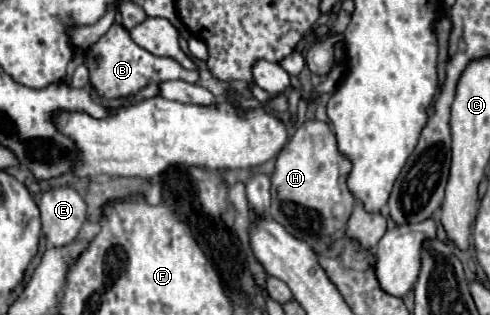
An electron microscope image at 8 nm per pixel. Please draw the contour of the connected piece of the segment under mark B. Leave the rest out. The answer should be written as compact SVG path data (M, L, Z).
M113 24L105 36L101 36L93 46L89 46L85 66L89 70L89 84L95 88L95 92L107 100L121 98L123 106L139 104L143 100L153 98L155 94L159 96L161 82L167 80L197 82L199 78L195 70L185 70L177 60L155 56L145 48L137 46L121 24Z

